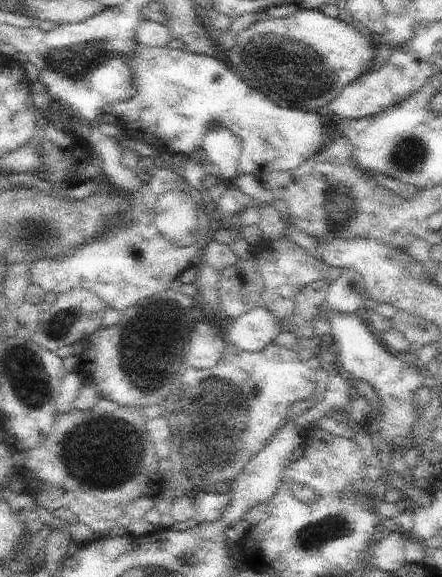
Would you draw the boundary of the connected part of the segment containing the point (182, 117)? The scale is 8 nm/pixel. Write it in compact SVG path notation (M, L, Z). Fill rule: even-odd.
M138 42L130 67L132 67L134 85L136 85L134 95L128 101L116 103L114 107L105 107L102 116L116 115L117 121L128 135L141 136L150 146L159 151L190 156L194 151L203 148L206 133L220 123L222 127L230 129L234 135L242 139L240 174L252 173L258 180L265 180L270 171L287 171L301 167L308 159L321 152L326 141L330 146L341 137L340 131L328 117L322 117L316 111L274 104L258 89L252 89L244 83L233 69L210 55L200 55L186 49L172 49L167 46L144 47Z

